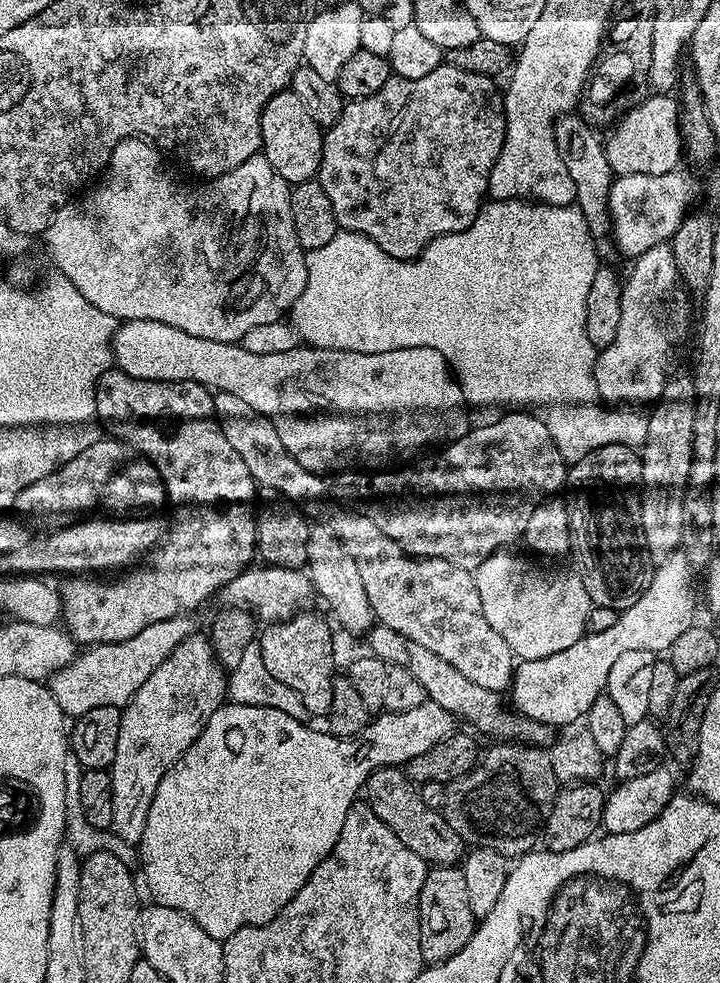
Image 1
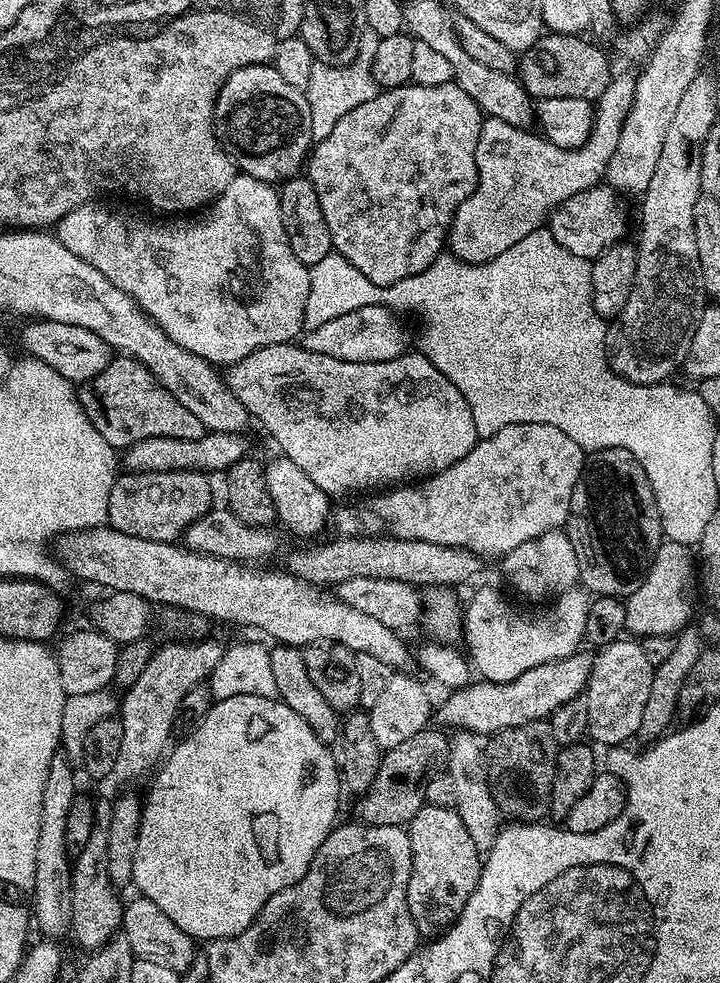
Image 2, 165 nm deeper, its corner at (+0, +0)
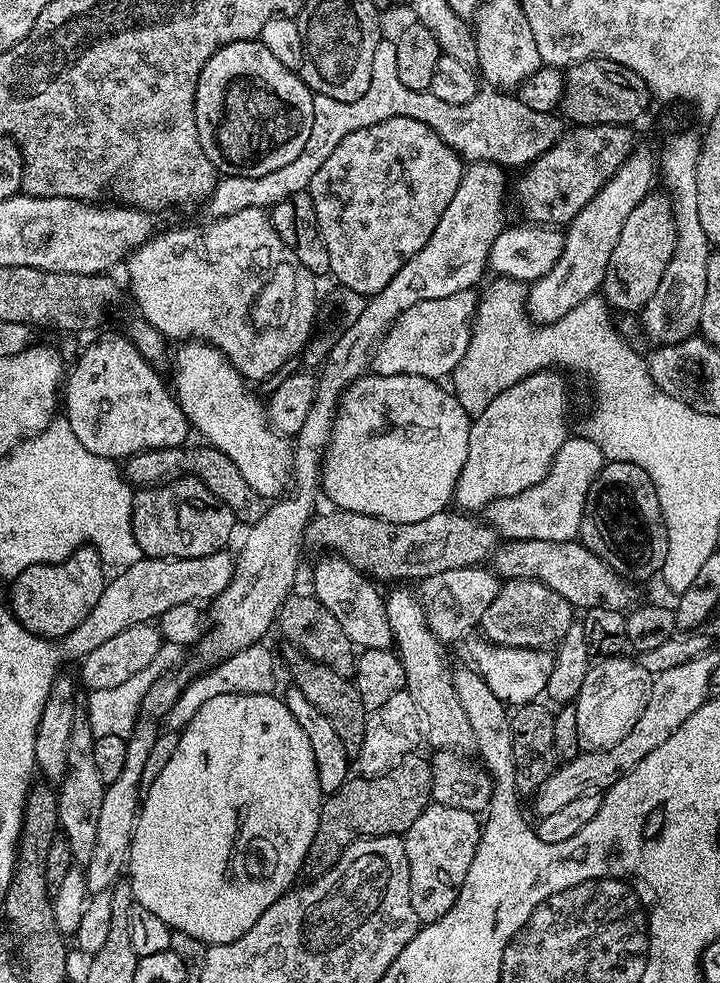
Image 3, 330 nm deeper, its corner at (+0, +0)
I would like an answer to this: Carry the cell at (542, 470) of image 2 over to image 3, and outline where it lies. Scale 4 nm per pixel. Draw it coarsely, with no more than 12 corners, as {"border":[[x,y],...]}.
{"border":[[569,435],[542,482],[487,505],[505,541],[566,542],[602,450]]}

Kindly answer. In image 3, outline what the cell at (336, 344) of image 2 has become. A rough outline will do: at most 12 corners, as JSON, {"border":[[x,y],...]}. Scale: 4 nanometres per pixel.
{"border":[[469,290],[410,306],[375,371],[451,377],[468,349]]}

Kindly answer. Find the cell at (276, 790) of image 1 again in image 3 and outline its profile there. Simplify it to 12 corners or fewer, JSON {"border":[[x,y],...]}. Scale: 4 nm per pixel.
{"border":[[218,694],[147,785],[135,903],[209,946],[297,883],[320,779],[276,694]]}

